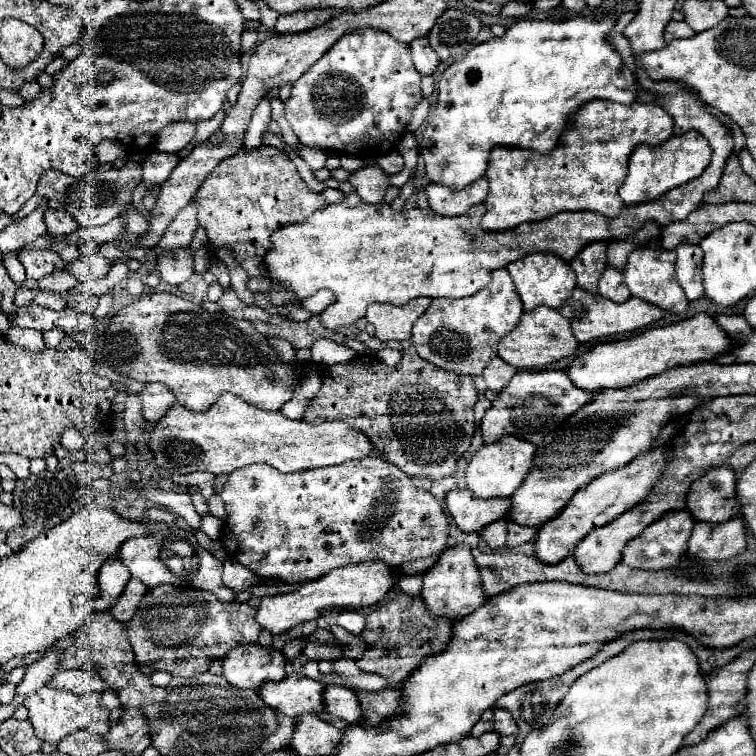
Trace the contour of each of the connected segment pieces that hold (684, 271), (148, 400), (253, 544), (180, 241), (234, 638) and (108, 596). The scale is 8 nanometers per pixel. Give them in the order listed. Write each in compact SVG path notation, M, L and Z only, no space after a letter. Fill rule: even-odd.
M681 244L677 248L677 280L683 286L689 300L703 296L701 286L701 248L697 244Z
M147 382L141 392L135 394L137 400L141 402L141 412L149 422L157 422L169 406L175 404L173 394L163 386L163 384L153 384Z
M365 456L343 462L341 466L305 470L305 474L281 474L271 466L245 466L227 476L221 498L227 508L221 536L227 558L249 568L259 578L273 578L287 584L317 580L337 566L377 560L387 566L399 566L415 558L437 556L445 550L449 536L449 516L441 502L431 492L415 488L403 470L381 456Z
M193 198L169 224L163 240L157 244L155 252L161 254L171 248L183 248L189 246L193 240L193 234L197 230L197 198Z
M155 586L149 590L129 622L135 660L183 678L197 678L207 672L209 662L227 654L233 646L257 644L259 630L255 608L249 604L221 602L213 592L179 586Z
M119 556L109 558L99 570L101 594L99 600L95 602L95 610L109 610L125 590L129 578L131 574L129 570L125 570L125 566L121 566L121 558Z

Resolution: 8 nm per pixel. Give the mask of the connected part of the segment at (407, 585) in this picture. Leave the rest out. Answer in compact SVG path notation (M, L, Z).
M411 574L411 576L403 576L399 580L399 590L407 592L407 594L419 594L421 590L421 574Z

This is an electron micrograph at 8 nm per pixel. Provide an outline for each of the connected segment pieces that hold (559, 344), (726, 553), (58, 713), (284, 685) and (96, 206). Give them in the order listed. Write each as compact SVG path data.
M537 306L537 310L525 312L521 316L521 322L517 322L517 326L509 334L505 334L505 338L501 338L499 356L519 370L537 370L555 360L571 356L577 346L579 342L575 340L567 318L563 318L559 310L553 310L549 306Z
M731 518L717 526L695 524L689 554L699 560L731 560L747 550L747 536L741 518Z
M45 686L33 694L29 694L23 702L23 706L29 710L29 720L35 728L37 738L57 744L61 738L67 734L75 732L77 728L89 728L99 734L109 732L109 708L103 706L101 702L101 692L91 692L91 694L73 694L63 688L53 688Z
M291 674L281 682L267 682L257 694L265 700L267 706L285 714L285 716L301 716L305 712L317 714L323 710L323 702L319 700L319 682Z
M127 160L121 168L111 168L103 172L91 170L89 174L85 174L85 178L73 178L57 170L45 170L37 186L37 194L65 204L69 212L75 212L75 218L77 216L81 218L81 226L101 226L113 220L121 212L125 202L131 202L131 192L139 182L141 182L141 164L135 160Z

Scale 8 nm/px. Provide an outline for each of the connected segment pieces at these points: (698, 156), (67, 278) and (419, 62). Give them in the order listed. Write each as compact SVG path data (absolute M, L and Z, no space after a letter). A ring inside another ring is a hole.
M693 130L683 136L673 136L657 148L641 144L633 150L629 158L629 172L619 188L619 196L625 204L641 204L647 200L657 200L663 194L667 194L671 188L677 188L697 178L707 168L709 158L711 158L709 142L699 132Z
M57 270L57 274L47 274L45 278L39 280L39 288L43 290L53 290L53 292L65 292L73 288L77 280L71 274L65 274L63 270Z
M415 38L411 44L411 54L413 54L413 62L415 68L425 76L425 74L433 74L435 68L439 66L439 58L435 54L435 50L429 46L427 38Z

